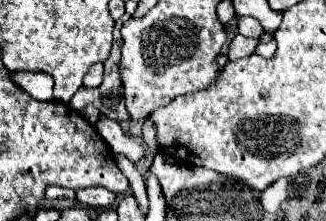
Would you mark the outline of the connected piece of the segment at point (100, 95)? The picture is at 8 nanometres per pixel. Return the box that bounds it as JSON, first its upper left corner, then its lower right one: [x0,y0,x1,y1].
[69,65,129,121]

